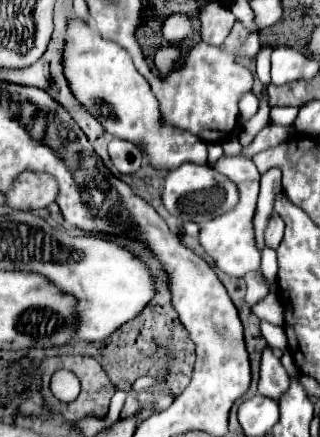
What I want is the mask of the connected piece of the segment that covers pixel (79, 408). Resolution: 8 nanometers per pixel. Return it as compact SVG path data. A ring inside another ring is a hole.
M64 355L64 357L48 357L40 363L40 375L42 375L42 397L44 397L44 407L50 411L50 413L60 413L64 419L80 419L80 417L86 417L90 413L96 413L100 417L104 417L108 413L108 405L110 405L110 399L114 395L114 385L110 383L108 375L104 373L104 369L100 367L100 363L92 357L80 357L80 355ZM56 369L70 369L72 373L76 373L76 377L80 379L82 383L82 391L78 395L78 399L74 403L60 403L58 399L52 397L52 393L48 393L48 381L50 381L50 375L56 371Z

